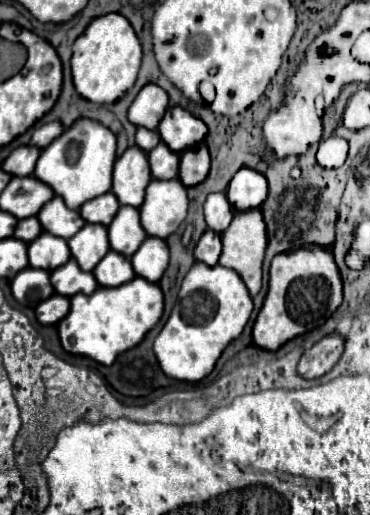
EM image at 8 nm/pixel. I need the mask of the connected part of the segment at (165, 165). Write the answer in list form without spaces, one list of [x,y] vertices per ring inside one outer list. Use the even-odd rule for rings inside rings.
[[[160,142],[152,152],[148,152],[152,176],[158,180],[172,180],[178,178],[180,154],[172,152],[164,142]]]

